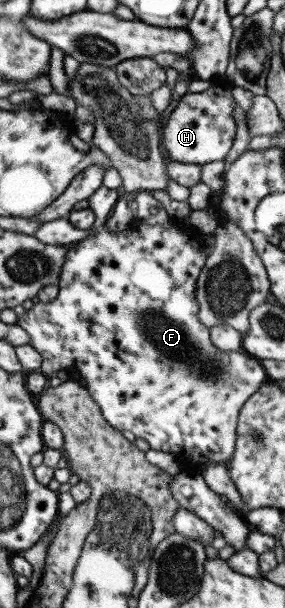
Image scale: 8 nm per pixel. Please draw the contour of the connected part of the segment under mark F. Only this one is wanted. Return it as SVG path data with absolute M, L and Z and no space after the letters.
M99 187L87 200L89 207L95 213L95 222L91 227L92 235L88 238L71 245L67 250L67 260L62 266L59 279L59 294L54 301L48 303L31 303L28 311L23 317L18 317L16 325L20 325L30 335L32 346L34 346L43 356L40 372L47 377L53 376L61 369L69 370L74 377L81 380L92 399L98 404L104 419L120 431L132 431L136 437L142 437L148 441L151 449L156 451L166 451L175 453L182 460L184 467L182 472L189 474L200 474L205 465L211 461L228 463L232 454L235 452L237 440L237 423L239 411L243 405L260 389L260 386L269 380L266 370L261 362L252 358L242 349L239 351L222 351L218 346L211 342L210 330L200 322L200 308L196 301L196 282L200 272L205 267L207 255L201 251L200 241L194 241L190 235L182 233L176 223L165 223L160 225L144 224L144 233L140 235L104 235L108 229L106 224L114 206L116 205L118 194L116 190L107 187Z

